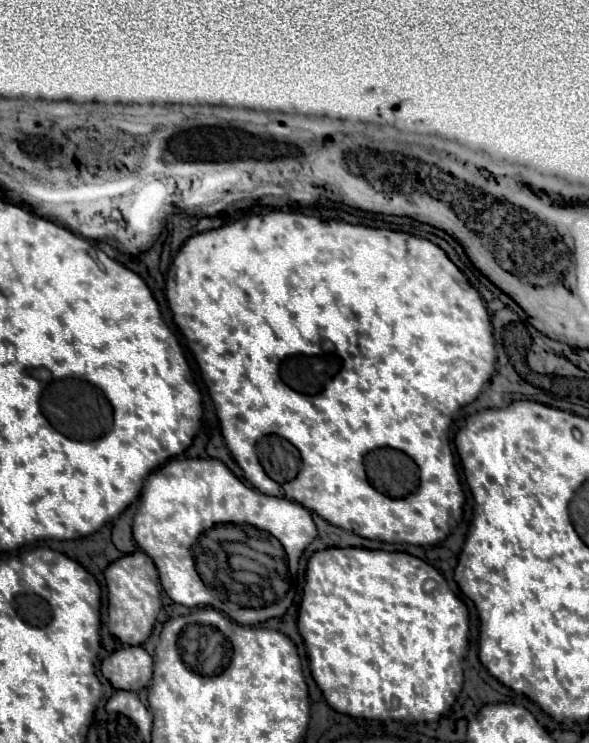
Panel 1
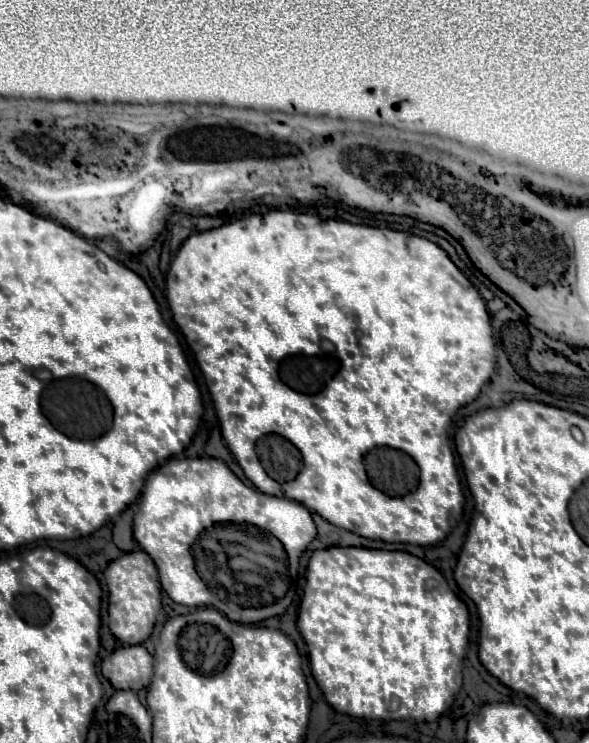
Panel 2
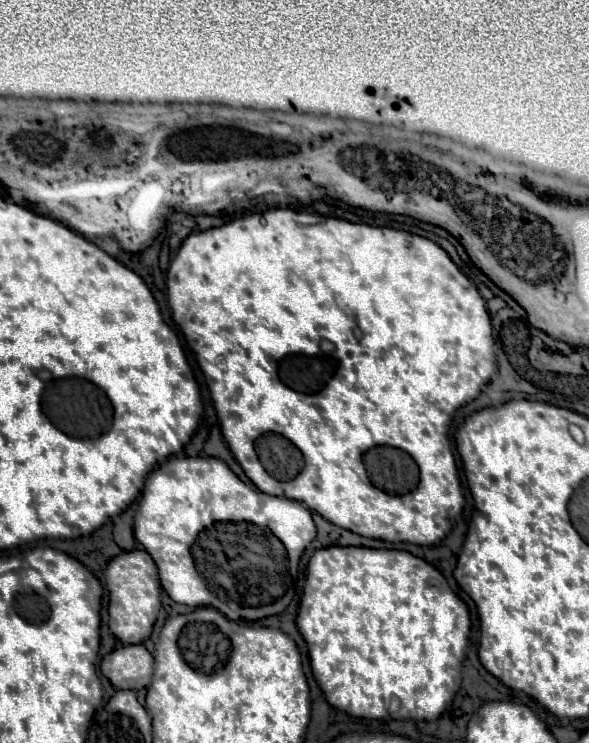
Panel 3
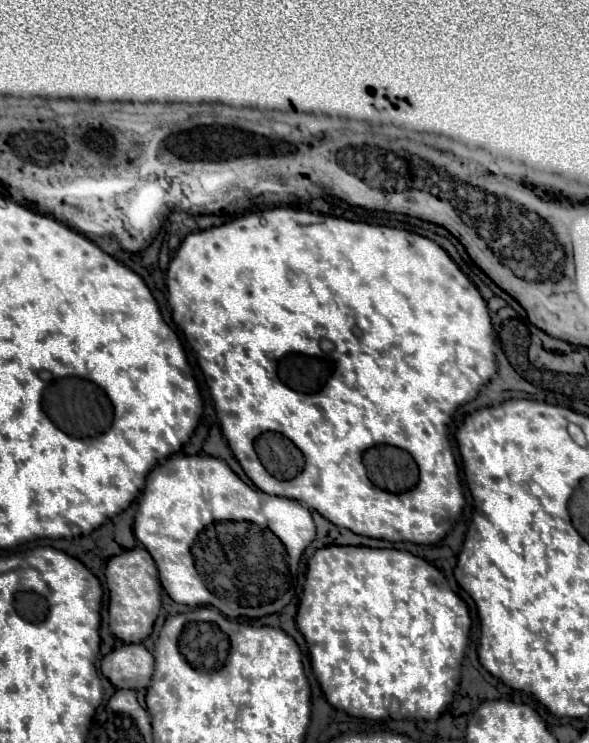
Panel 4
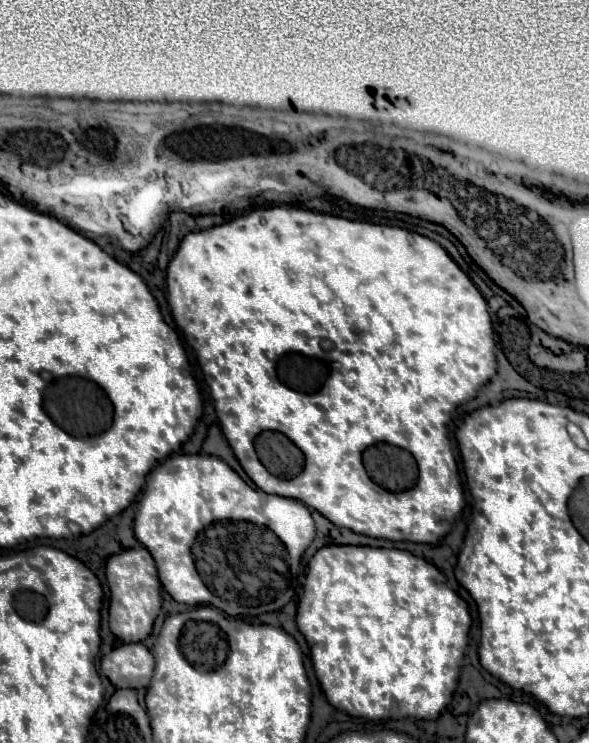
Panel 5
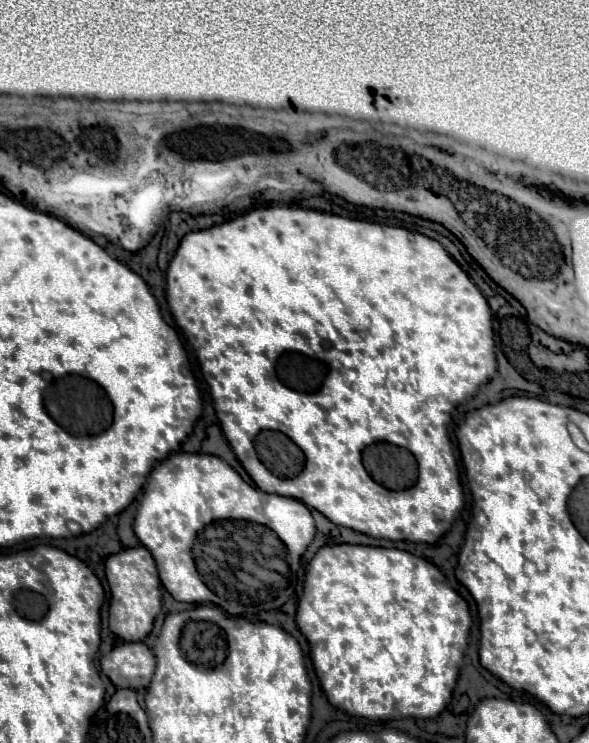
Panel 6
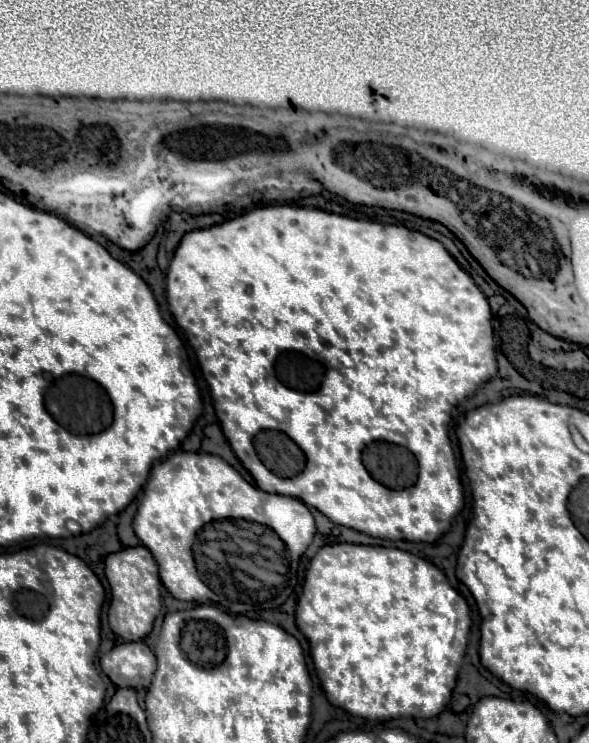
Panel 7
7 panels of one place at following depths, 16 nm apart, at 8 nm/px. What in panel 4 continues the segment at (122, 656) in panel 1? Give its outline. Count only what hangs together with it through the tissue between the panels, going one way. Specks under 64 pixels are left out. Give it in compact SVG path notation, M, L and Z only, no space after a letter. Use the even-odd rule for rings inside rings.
M122 644L102 658L100 670L114 686L126 682L122 686L140 690L152 678L154 656L144 644Z

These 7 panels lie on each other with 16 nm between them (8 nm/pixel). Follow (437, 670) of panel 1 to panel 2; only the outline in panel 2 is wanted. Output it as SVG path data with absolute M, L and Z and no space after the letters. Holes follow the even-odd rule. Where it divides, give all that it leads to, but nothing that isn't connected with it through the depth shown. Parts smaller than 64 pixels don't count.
M324 548L316 550L308 562L308 572L306 572L306 586L304 586L304 596L300 602L298 610L298 630L302 638L308 644L308 654L310 654L310 666L312 674L322 688L326 702L336 708L338 712L350 714L354 718L368 718L368 720L426 720L434 722L438 720L448 706L454 702L456 692L462 686L462 674L460 674L460 662L464 660L465 650L468 646L468 634L470 630L470 618L466 604L448 588L444 576L424 562L422 558L416 558L408 552L398 552L398 550L370 550L370 548ZM428 580L436 580L434 588L426 588Z

